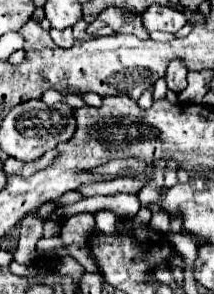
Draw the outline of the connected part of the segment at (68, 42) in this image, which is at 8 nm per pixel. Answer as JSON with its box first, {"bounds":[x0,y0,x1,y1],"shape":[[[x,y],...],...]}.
{"bounds":[49,29,75,47],"shape":[[[51,29],[49,33],[51,33],[51,39],[55,41],[55,45],[59,45],[59,47],[73,47],[73,43],[75,43],[71,29],[63,29],[63,31]]]}

